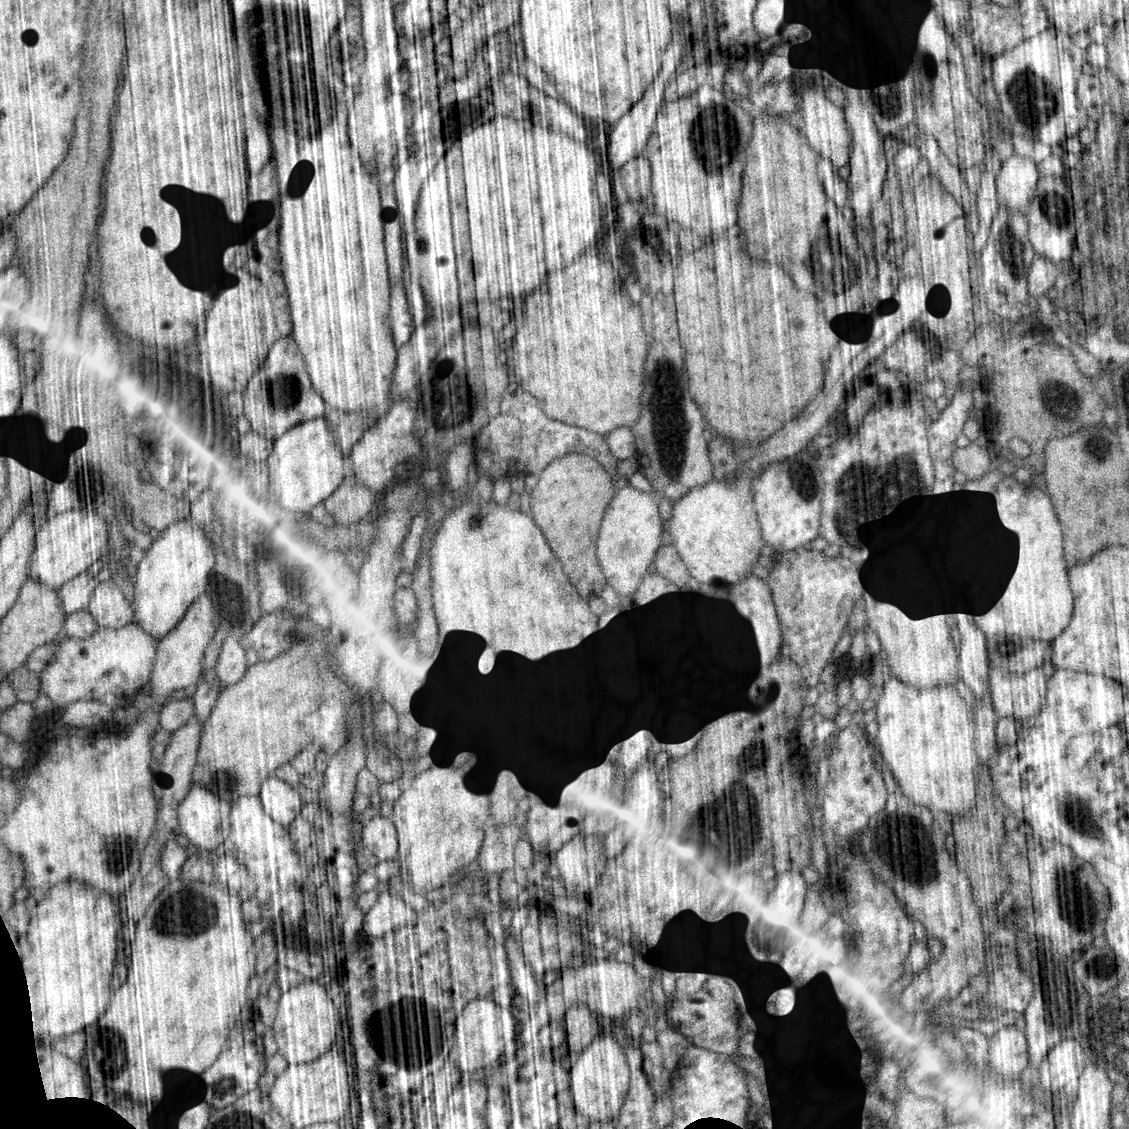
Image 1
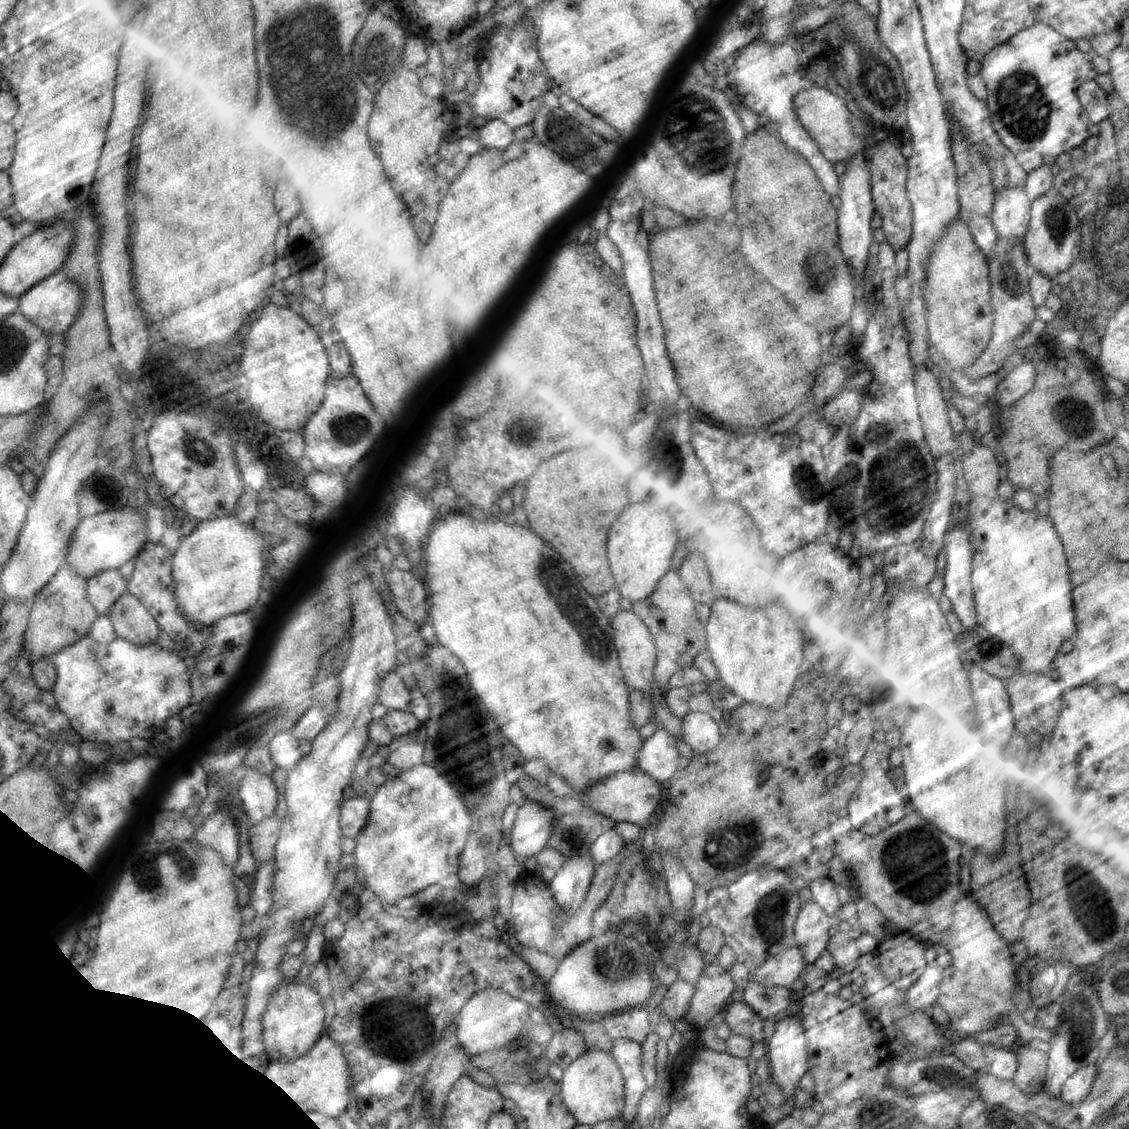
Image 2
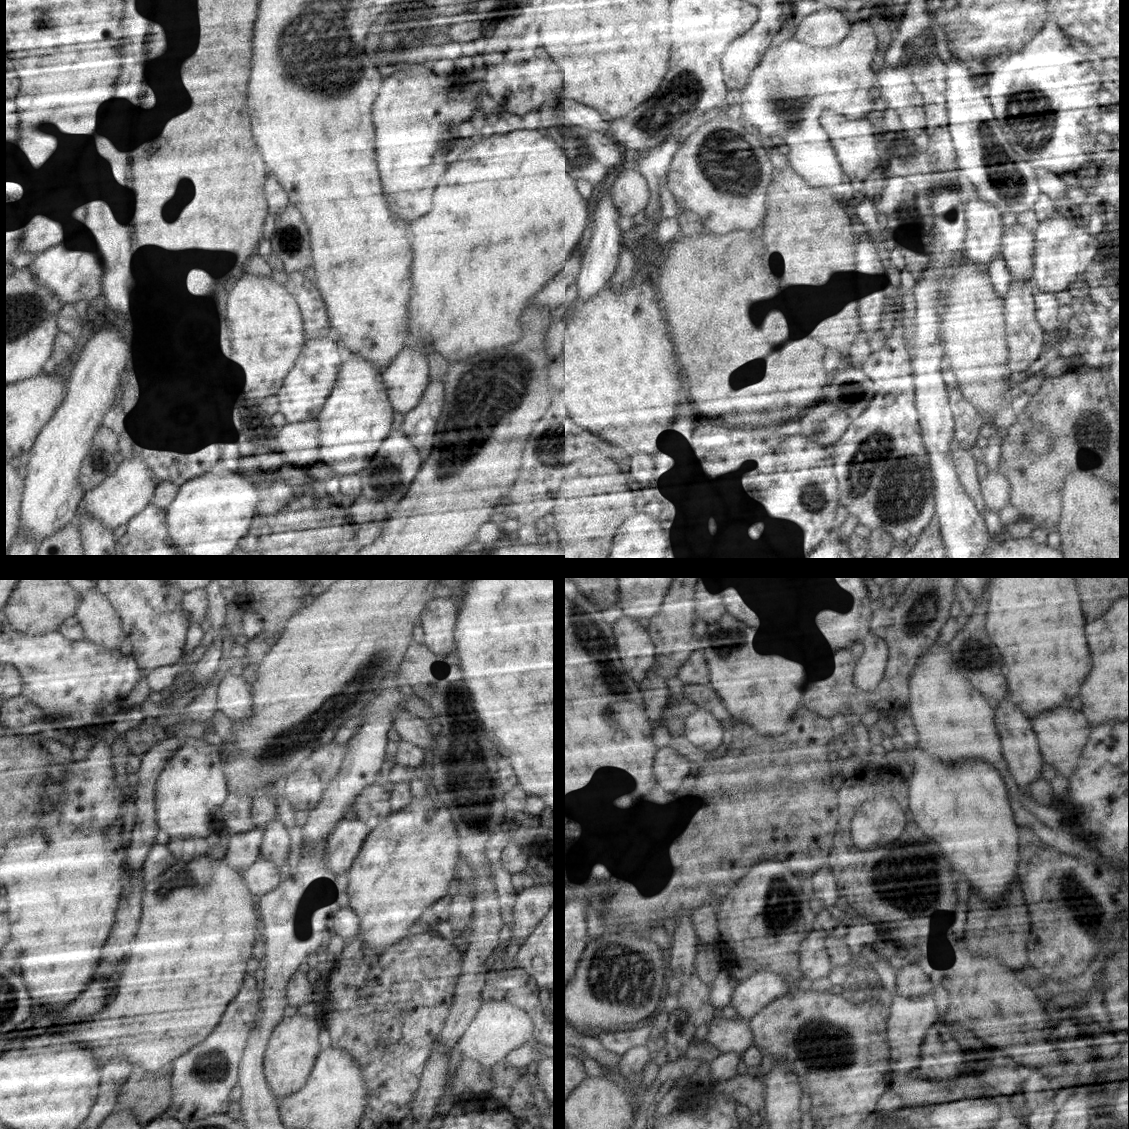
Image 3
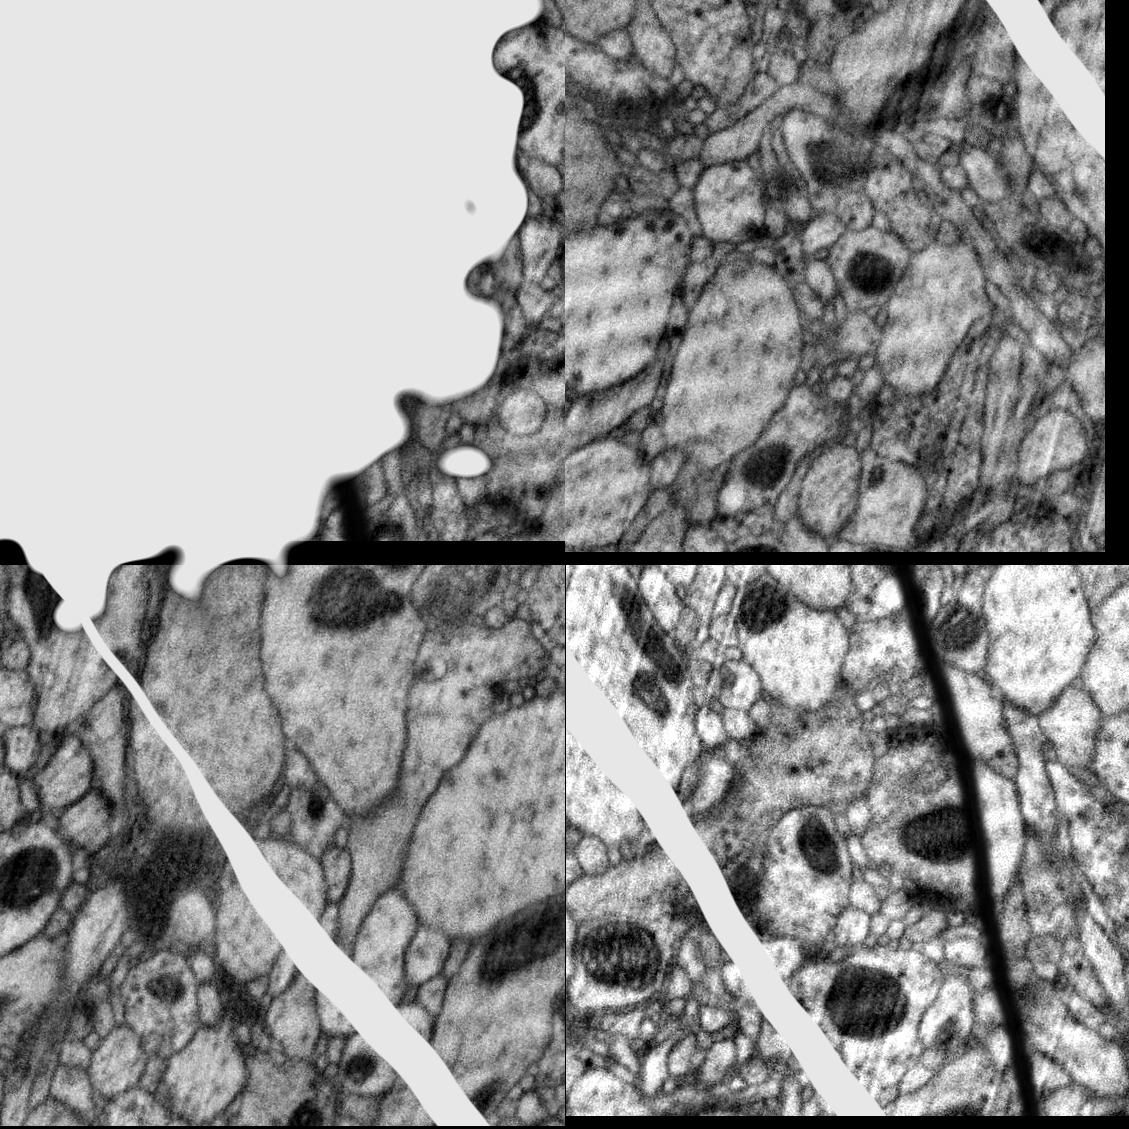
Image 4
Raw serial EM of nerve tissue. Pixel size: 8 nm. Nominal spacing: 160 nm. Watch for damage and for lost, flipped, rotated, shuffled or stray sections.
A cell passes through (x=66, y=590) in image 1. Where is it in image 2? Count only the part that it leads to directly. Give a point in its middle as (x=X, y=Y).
(x=106, y=586)

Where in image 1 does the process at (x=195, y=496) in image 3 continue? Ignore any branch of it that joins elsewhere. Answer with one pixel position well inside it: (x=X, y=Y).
(x=172, y=575)

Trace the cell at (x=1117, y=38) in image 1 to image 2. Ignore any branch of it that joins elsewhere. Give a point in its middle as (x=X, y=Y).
(x=1126, y=79)

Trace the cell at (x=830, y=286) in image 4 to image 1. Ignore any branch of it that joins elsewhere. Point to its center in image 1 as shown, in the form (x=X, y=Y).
(x=280, y=802)

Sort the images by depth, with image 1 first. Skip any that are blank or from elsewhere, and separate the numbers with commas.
1, 2, 3, 4

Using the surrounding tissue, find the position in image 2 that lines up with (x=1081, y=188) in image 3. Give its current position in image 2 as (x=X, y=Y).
(x=1078, y=185)

